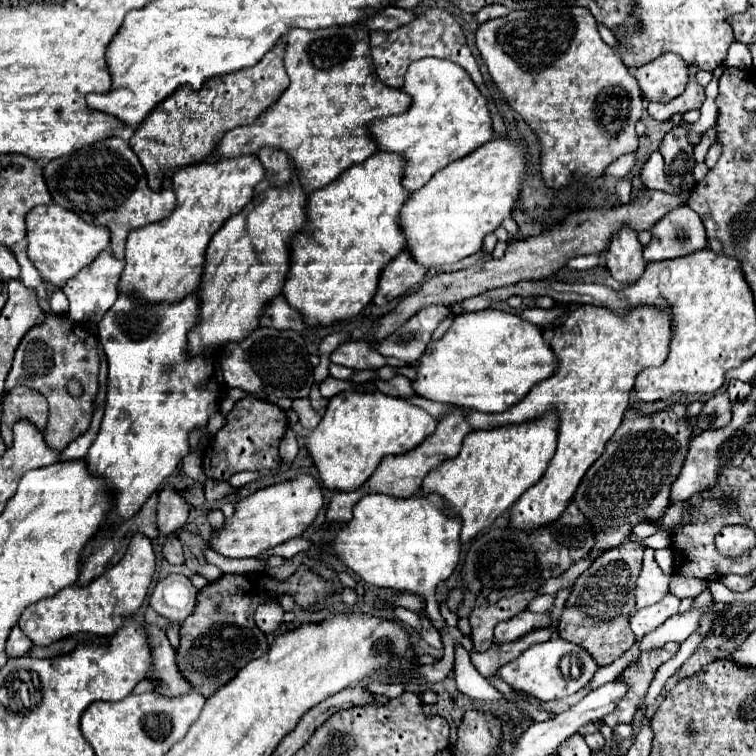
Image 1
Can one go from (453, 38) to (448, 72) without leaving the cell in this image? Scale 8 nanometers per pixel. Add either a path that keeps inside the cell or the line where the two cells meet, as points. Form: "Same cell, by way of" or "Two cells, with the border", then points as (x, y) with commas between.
Two cells, with the border (401, 89), (404, 84), (406, 71), (414, 61), (419, 61), (426, 57), (435, 57), (457, 63), (468, 72), (480, 93), (487, 99), (494, 137)

